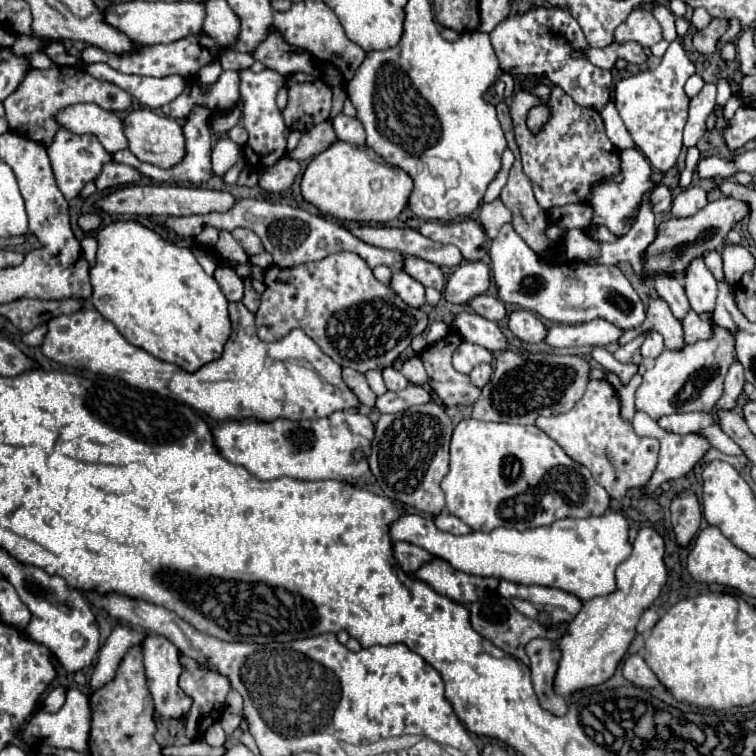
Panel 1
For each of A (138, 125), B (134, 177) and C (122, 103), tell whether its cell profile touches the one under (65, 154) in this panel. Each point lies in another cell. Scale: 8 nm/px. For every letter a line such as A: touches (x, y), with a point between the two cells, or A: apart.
A: apart
B: touches (102, 169)
C: touches (54, 137)

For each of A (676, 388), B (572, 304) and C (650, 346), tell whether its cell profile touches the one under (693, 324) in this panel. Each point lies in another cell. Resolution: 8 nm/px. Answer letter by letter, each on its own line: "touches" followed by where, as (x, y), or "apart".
A: touches (702, 339)
B: apart
C: apart

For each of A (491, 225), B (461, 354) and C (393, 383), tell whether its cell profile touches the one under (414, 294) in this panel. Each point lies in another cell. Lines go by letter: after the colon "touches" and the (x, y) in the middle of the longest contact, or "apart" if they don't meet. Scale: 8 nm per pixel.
A: apart
B: apart
C: apart

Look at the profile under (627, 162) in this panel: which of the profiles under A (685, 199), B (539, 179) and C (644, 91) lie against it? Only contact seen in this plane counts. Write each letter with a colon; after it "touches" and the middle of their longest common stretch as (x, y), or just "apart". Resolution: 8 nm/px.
A: apart
B: touches (607, 178)
C: touches (645, 157)

